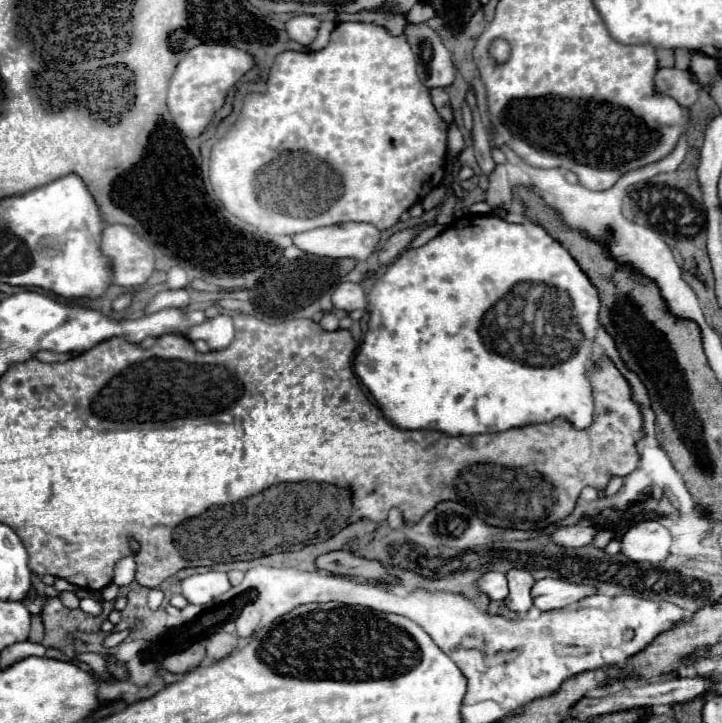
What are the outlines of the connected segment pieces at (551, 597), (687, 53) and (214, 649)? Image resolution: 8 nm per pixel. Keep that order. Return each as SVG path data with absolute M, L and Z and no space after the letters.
M545 578L545 580L535 582L531 594L533 594L535 608L557 610L557 608L571 606L571 604L579 602L581 598L593 596L593 594L597 594L597 590L587 586L587 584L571 584L565 580Z
M677 48L677 52L675 52L675 66L677 66L677 68L689 68L693 54L695 54L695 52L691 52L691 50Z
M217 632L207 640L207 656L211 660L221 660L233 652L237 646L237 636L227 632Z

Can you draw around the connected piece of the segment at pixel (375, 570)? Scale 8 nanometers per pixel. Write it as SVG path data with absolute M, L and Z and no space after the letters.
M343 550L319 556L317 566L331 574L343 574L343 576L365 578L365 580L383 580L383 576L387 574L379 562L355 558L351 552L343 552Z

